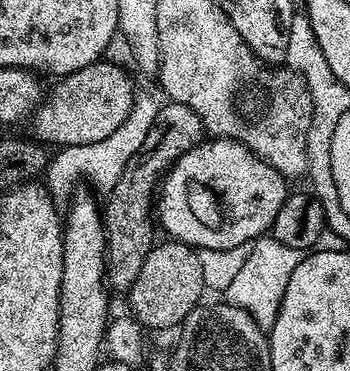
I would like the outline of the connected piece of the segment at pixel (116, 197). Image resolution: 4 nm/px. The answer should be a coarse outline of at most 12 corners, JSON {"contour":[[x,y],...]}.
{"contour":[[165,102],[102,207],[104,278],[127,293],[152,251],[154,192],[205,142],[198,113]]}

